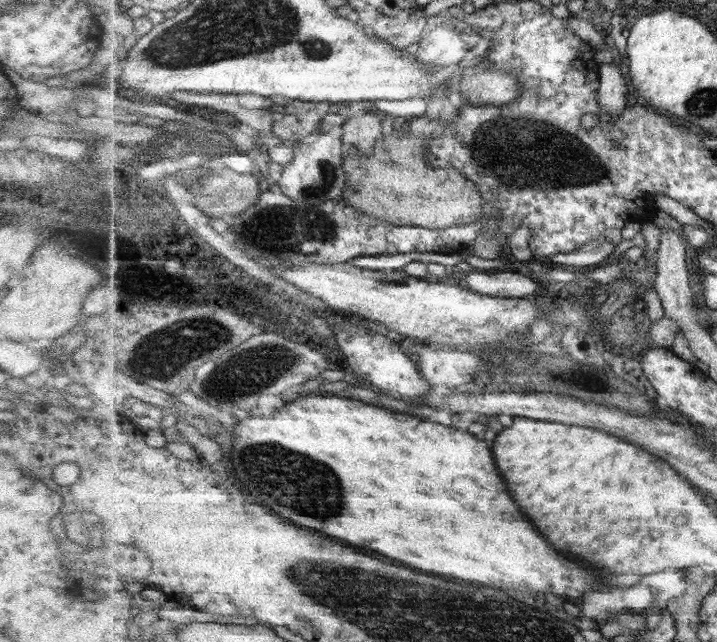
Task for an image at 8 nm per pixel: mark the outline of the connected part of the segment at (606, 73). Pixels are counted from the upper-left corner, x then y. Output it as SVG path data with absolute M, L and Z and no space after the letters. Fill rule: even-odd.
M615 61L612 64L601 64L598 101L609 117L620 116L628 107L629 88L627 85L627 78L623 78Z

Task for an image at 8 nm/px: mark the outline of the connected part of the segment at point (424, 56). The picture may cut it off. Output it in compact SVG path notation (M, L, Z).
M446 23L438 24L425 32L424 40L418 43L416 58L429 65L458 65L461 58L465 58L465 54L471 50L471 46L463 39L466 35Z

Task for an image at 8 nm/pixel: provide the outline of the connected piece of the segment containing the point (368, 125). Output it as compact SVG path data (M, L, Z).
M371 112L349 117L340 128L344 146L354 146L360 154L371 154L376 142L382 139L381 122L381 118Z

